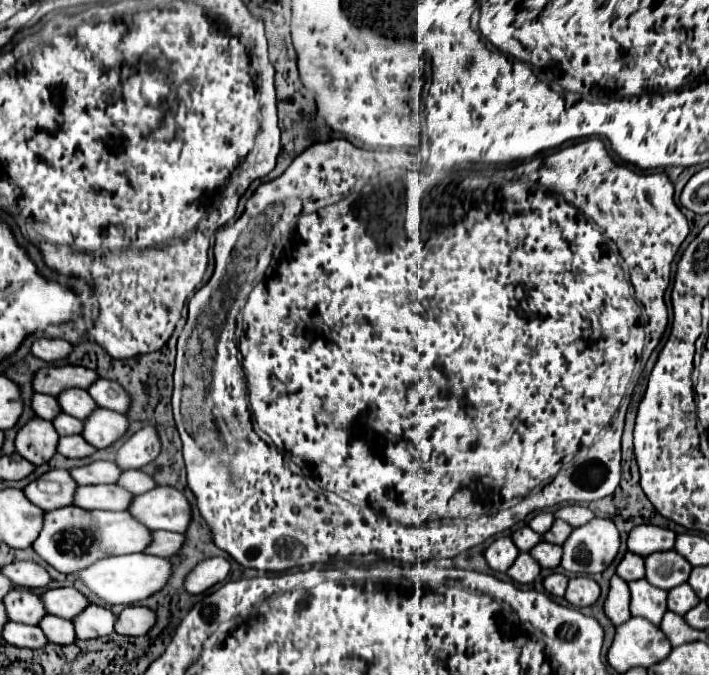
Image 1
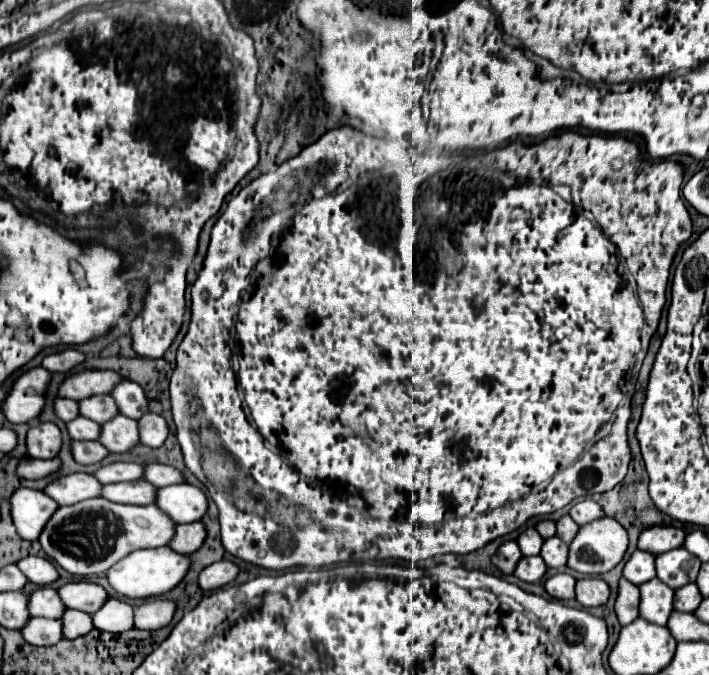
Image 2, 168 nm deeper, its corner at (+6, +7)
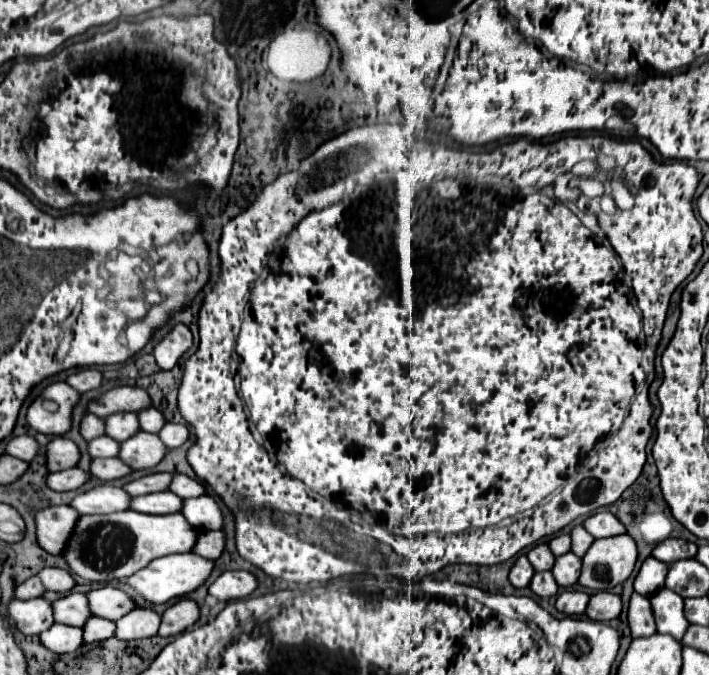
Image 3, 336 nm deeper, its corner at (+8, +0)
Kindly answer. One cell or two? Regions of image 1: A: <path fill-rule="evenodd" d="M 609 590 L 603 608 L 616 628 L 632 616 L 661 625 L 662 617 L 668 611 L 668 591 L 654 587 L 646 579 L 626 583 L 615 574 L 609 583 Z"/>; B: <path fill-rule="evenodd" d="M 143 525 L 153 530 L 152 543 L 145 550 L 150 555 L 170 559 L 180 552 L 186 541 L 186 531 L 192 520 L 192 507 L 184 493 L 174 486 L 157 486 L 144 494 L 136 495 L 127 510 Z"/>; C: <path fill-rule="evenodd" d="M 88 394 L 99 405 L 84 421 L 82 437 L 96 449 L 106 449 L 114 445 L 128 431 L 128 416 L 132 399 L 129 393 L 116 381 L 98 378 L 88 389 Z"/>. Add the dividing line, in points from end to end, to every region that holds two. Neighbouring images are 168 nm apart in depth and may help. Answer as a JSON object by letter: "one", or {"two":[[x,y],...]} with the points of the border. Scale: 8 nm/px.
{"A":{"two":[[628,583],[630,591],[629,610],[632,615]]},"B":{"two":[[153,531],[166,529],[185,534]]},"C":{"two":[[99,406],[113,410],[126,415]]}}

